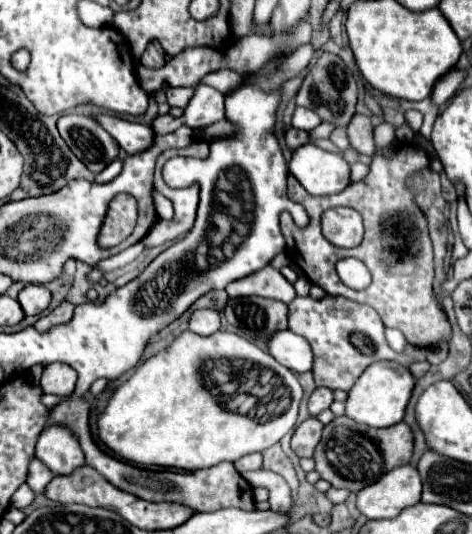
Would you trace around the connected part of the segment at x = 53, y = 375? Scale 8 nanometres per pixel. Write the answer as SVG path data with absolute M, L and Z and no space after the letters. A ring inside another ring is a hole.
M51 363L43 367L43 375L41 375L43 393L69 397L75 391L75 381L77 381L75 369L65 363Z

